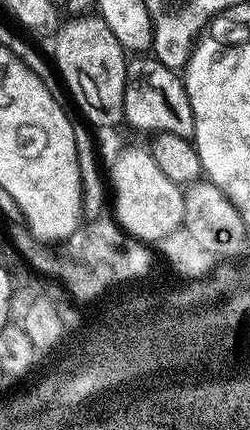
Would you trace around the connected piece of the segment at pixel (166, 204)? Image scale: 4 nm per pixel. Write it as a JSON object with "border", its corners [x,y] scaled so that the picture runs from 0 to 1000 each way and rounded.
{"border":[[[508,335],[496,344],[444,344],[420,372],[420,409],[436,421],[440,444],[460,444],[456,509],[552,558],[584,551],[660,551],[688,544],[728,521],[736,488],[736,440],[696,428],[672,409],[628,388],[584,342],[552,344]]]}

